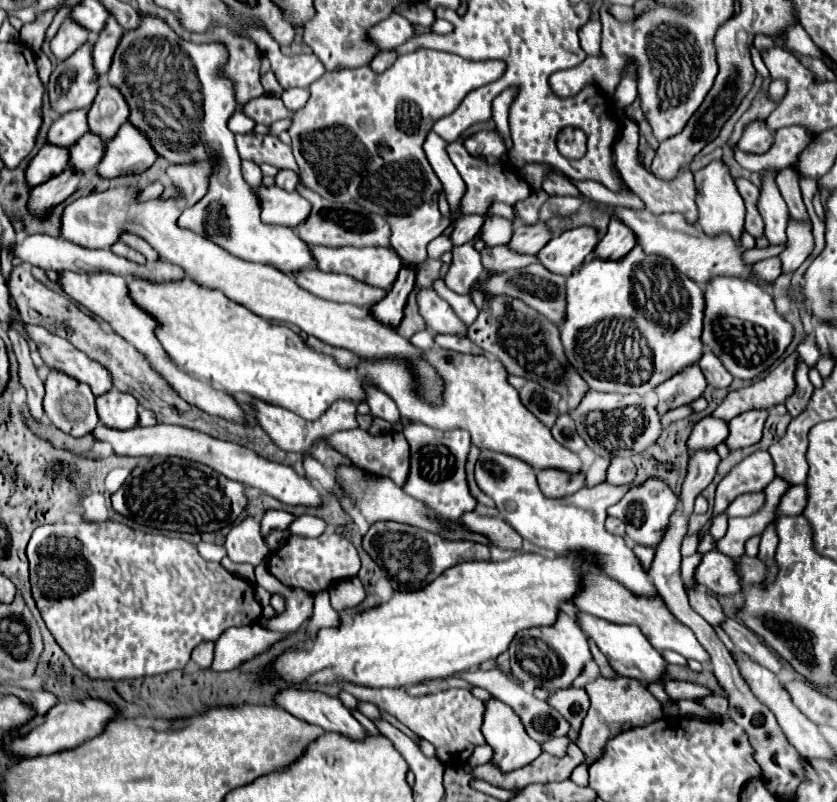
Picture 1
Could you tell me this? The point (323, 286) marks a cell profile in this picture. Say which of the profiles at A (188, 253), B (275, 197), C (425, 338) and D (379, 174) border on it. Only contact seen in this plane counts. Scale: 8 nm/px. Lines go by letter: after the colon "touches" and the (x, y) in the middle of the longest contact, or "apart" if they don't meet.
A: touches (325, 298)
B: apart
C: apart
D: apart

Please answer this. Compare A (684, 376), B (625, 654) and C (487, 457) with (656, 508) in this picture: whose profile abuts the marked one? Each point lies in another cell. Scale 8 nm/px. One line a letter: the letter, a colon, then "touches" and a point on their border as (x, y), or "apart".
A: apart
B: apart
C: touches (618, 500)

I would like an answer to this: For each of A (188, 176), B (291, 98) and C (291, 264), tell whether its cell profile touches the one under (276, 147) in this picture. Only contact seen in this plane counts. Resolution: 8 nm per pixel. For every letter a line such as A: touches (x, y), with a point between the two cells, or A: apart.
A: apart
B: apart
C: touches (237, 147)

